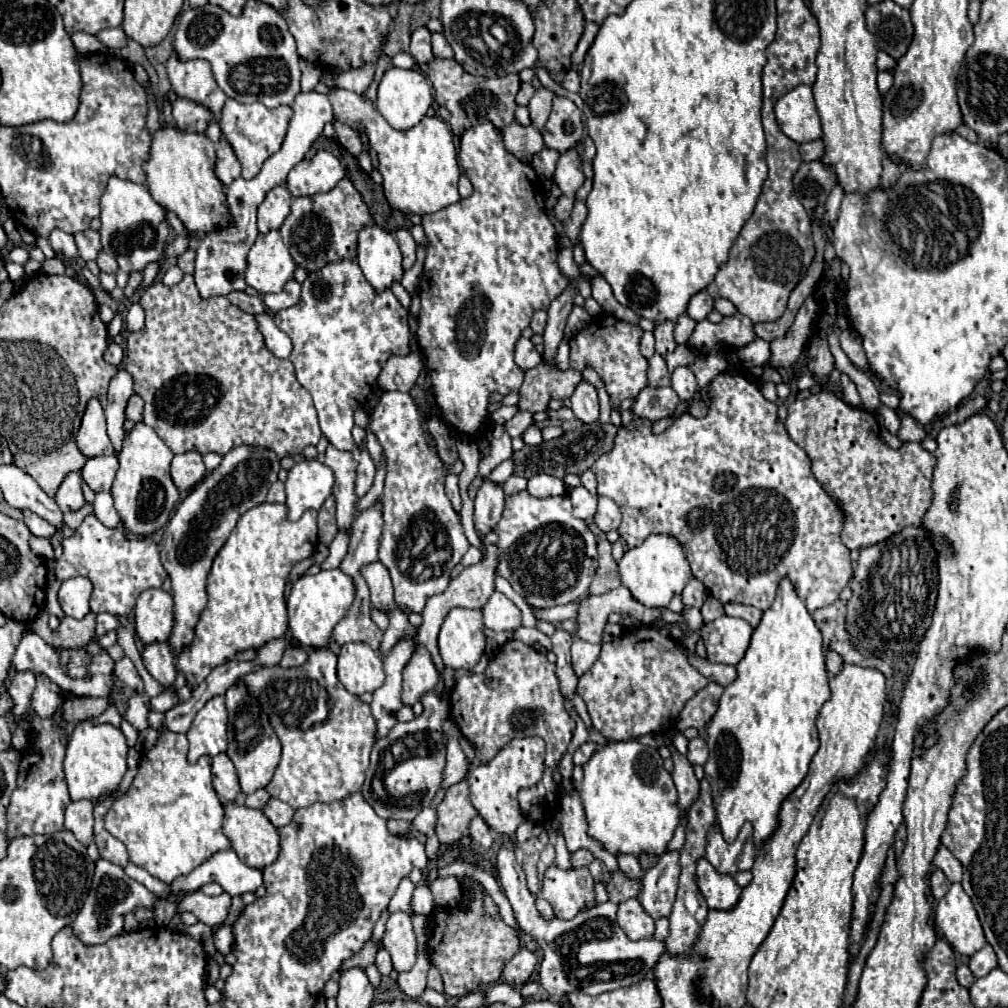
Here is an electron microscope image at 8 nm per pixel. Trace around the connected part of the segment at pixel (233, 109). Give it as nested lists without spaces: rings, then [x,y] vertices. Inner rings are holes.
[[[235,99],[225,101],[221,117],[219,117],[219,127],[221,127],[223,137],[229,141],[235,157],[239,159],[239,163],[243,167],[243,173],[241,173],[243,179],[253,179],[259,173],[259,169],[263,167],[263,161],[279,151],[279,147],[285,139],[291,115],[293,115],[293,109],[289,105],[269,109],[269,107],[263,107],[263,103],[245,105],[245,103],[239,103]]]

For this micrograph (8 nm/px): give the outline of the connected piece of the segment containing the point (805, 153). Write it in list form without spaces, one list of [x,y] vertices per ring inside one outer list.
[[[815,139],[815,141],[809,141],[809,143],[801,143],[799,145],[799,153],[803,157],[803,161],[815,161],[815,159],[821,159],[823,153],[825,153],[825,147],[823,147],[823,141]]]

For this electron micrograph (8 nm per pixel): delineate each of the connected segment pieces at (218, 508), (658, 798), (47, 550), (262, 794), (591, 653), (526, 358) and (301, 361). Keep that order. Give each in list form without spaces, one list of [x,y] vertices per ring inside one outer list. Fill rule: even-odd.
[[[247,445],[233,447],[219,467],[193,487],[167,523],[161,539],[161,563],[171,579],[175,625],[167,643],[173,653],[189,647],[195,637],[195,625],[207,605],[207,575],[217,551],[225,545],[237,519],[247,509],[265,501],[267,489],[277,481],[279,469],[281,459],[271,449],[255,449]]]
[[[611,741],[591,755],[583,771],[585,777],[579,791],[589,821],[589,835],[601,841],[613,855],[619,851],[633,855],[641,851],[665,853],[679,823],[679,807],[677,789],[663,767],[659,751],[639,741]]]
[[[31,537],[31,551],[35,555],[39,555],[47,565],[53,565],[53,547],[51,547],[51,541],[49,539]]]
[[[257,789],[255,793],[249,793],[245,795],[245,805],[247,807],[253,807],[253,809],[263,809],[263,805],[269,801],[269,793],[265,789]]]
[[[575,639],[571,645],[571,667],[577,677],[581,677],[585,671],[591,669],[591,665],[597,661],[601,651],[601,645],[587,643],[583,639]]]
[[[521,337],[515,343],[515,363],[525,371],[525,369],[533,369],[541,363],[541,355],[537,353],[535,345],[531,343],[531,339]]]
[[[341,259],[339,263],[327,263],[319,271],[311,271],[303,281],[301,299],[297,305],[275,313],[275,323],[283,329],[293,341],[293,353],[289,361],[295,365],[299,383],[311,393],[319,425],[323,435],[341,451],[351,451],[355,441],[351,437],[353,429],[353,413],[363,407],[367,395],[373,391],[377,383],[381,363],[385,363],[391,355],[407,355],[409,353],[409,313],[397,301],[391,289],[383,293],[375,293],[375,289],[363,279],[359,265],[351,259]]]

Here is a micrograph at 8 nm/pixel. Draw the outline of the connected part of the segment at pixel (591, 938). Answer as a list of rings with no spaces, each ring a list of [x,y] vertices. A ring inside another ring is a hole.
[[[507,847],[499,849],[497,865],[499,865],[497,867],[499,883],[507,899],[511,901],[519,929],[523,933],[529,933],[537,949],[543,951],[539,977],[551,1001],[559,1003],[563,993],[571,993],[575,989],[587,995],[599,995],[599,993],[609,993],[619,987],[639,983],[651,973],[653,965],[665,951],[665,943],[657,941],[655,937],[639,939],[639,941],[627,939],[623,929],[615,921],[618,905],[610,901],[597,903],[595,907],[579,911],[579,915],[575,915],[569,921],[563,921],[557,917],[545,919],[535,907],[535,899],[527,889],[523,867],[517,863],[511,849]]]

